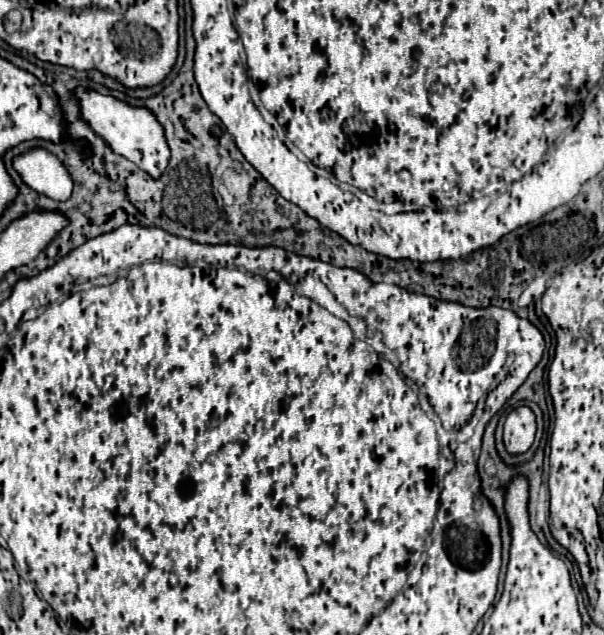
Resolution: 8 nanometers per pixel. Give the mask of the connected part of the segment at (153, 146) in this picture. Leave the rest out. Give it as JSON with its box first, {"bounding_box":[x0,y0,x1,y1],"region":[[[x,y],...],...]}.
{"bounding_box":[74,88,170,180],"region":[[[76,88],[74,92],[80,100],[80,112],[88,120],[88,124],[94,128],[94,132],[98,132],[114,152],[132,160],[138,168],[142,168],[146,174],[158,180],[168,166],[170,148],[164,138],[164,128],[152,116],[152,112],[146,108],[132,108],[112,96],[102,96],[86,88]]]}

